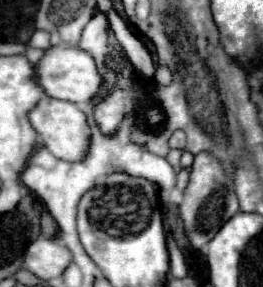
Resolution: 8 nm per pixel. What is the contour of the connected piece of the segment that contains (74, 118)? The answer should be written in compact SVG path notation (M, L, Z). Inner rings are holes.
M43 95L41 101L39 101L39 105L35 105L29 111L29 123L35 129L39 141L57 159L77 161L77 159L81 159L81 155L85 155L85 147L89 145L89 127L87 127L85 113L79 111L75 103L69 103L69 101L61 101L61 99L53 99L53 97Z

